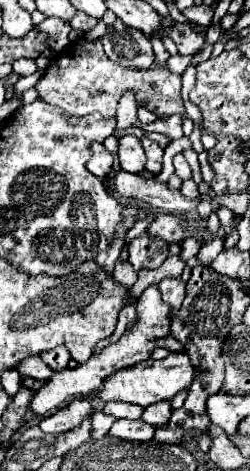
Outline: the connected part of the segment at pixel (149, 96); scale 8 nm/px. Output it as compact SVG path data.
M77 38L77 44L69 44L65 50L61 50L61 54L55 54L35 88L43 102L59 106L71 116L101 112L101 116L105 118L115 118L119 98L125 92L133 92L137 108L147 108L159 118L173 114L181 114L183 120L189 118L181 98L181 76L155 64L149 70L123 68L107 58L101 40Z

